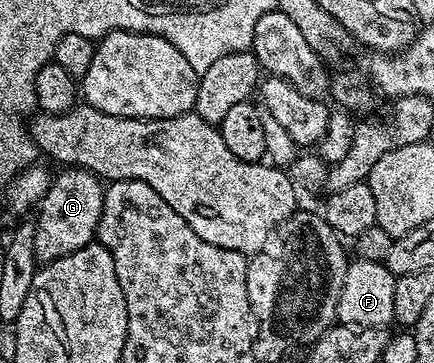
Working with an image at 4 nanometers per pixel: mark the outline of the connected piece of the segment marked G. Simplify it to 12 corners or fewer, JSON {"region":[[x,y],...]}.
{"region":[[83,167],[56,174],[37,208],[36,261],[96,238],[104,184]]}

